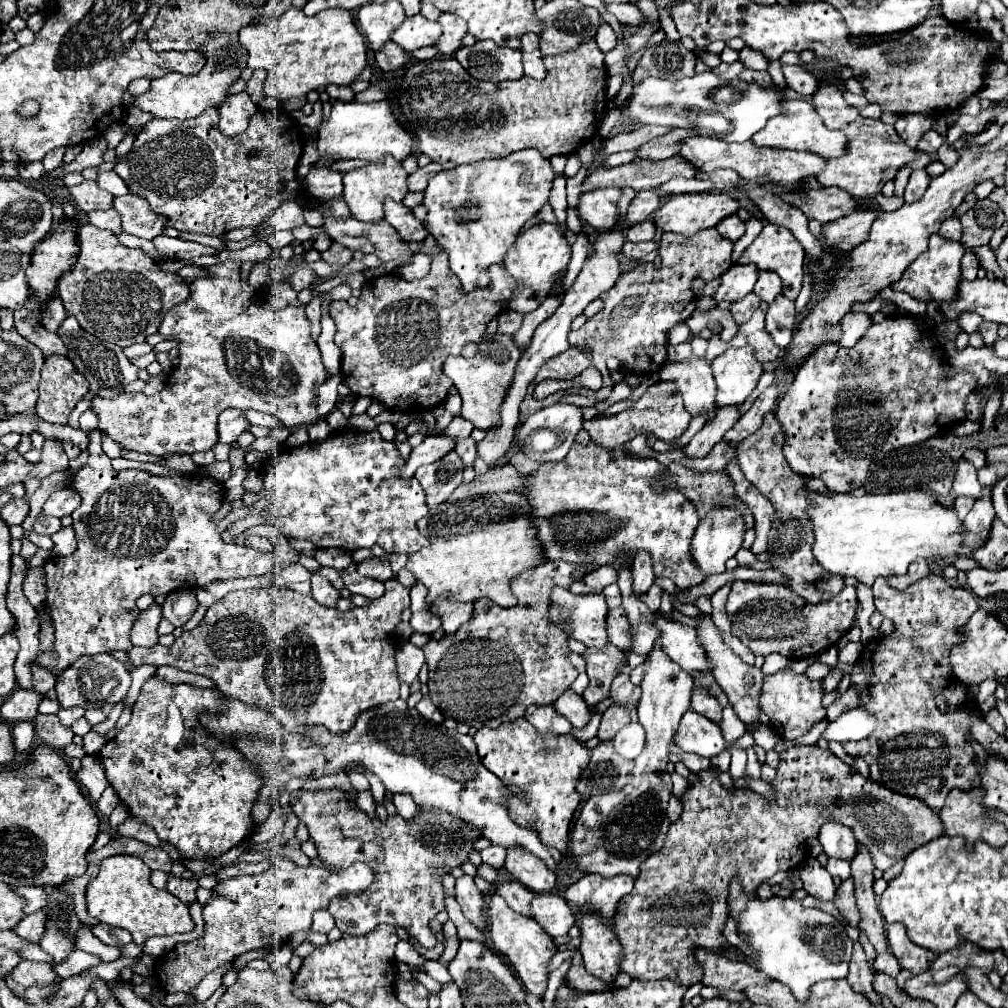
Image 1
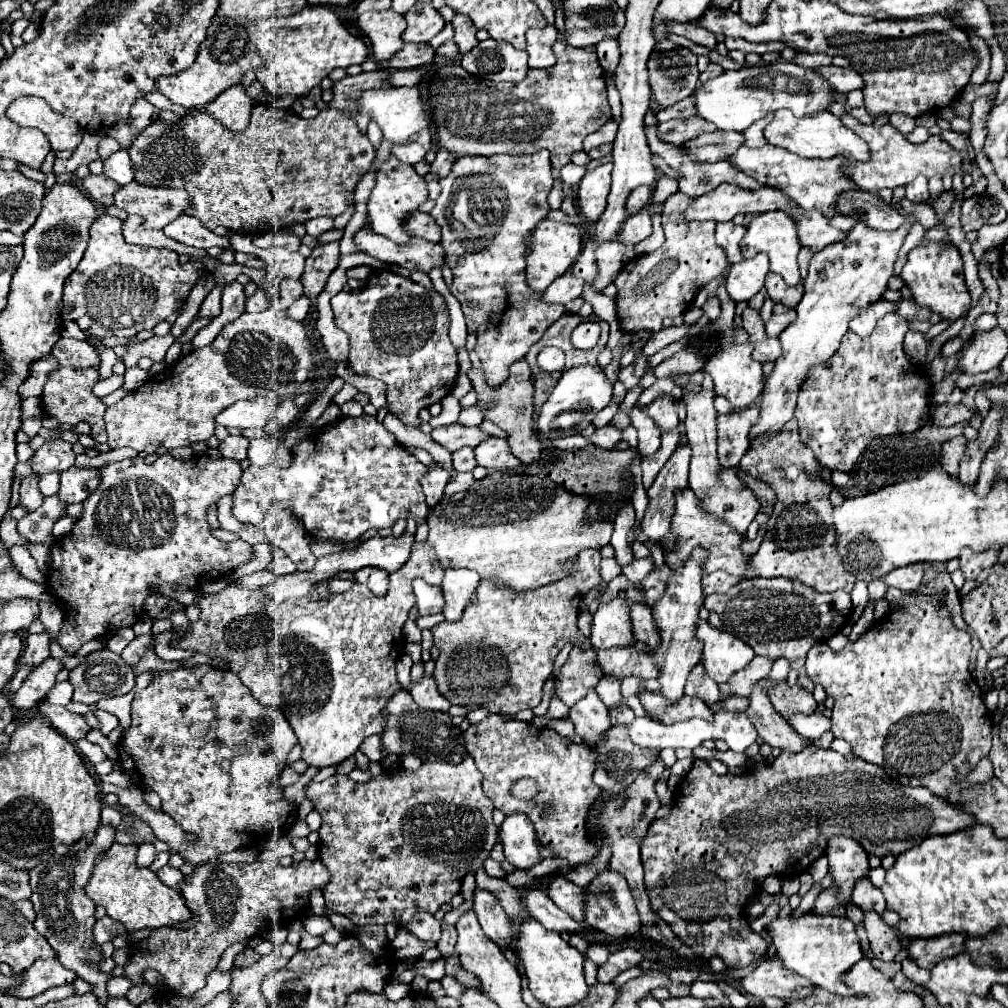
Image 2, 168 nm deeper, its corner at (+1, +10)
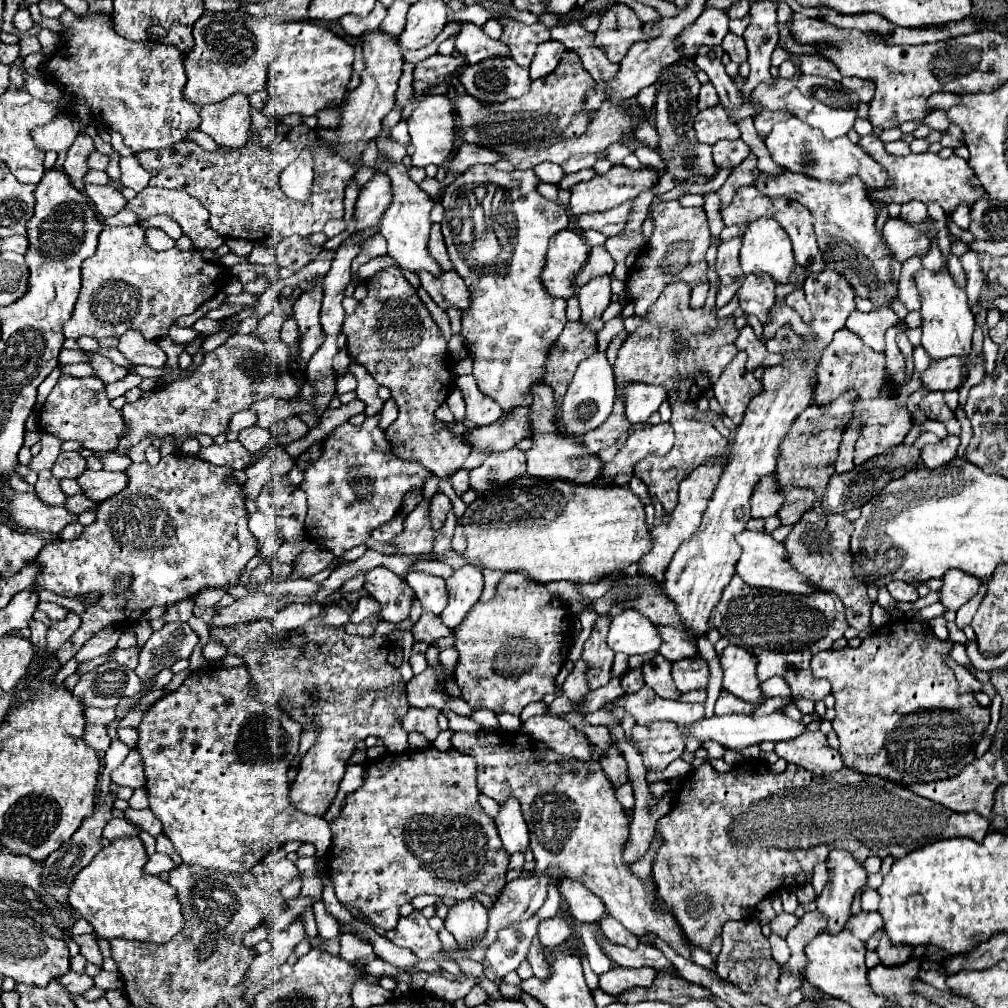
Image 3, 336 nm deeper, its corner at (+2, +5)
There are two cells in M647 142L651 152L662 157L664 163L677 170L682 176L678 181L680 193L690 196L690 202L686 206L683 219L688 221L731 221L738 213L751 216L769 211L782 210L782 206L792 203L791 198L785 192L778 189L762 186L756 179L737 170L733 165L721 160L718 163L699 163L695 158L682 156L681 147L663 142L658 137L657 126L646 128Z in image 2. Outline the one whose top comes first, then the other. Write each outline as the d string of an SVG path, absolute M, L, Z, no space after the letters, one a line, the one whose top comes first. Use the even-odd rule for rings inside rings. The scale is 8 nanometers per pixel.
M657 126L654 128L646 128L647 142L651 149L651 152L659 157L662 157L664 163L677 170L678 173L682 176L678 181L678 189L680 193L683 193L687 196L698 196L702 195L705 192L709 192L715 187L722 185L722 183L729 183L732 185L737 185L747 190L758 190L762 188L762 184L759 184L756 179L746 175L745 173L737 170L733 165L726 163L725 160L721 160L718 163L708 164L708 163L699 163L695 158L682 156L681 147L678 145L673 145L667 142L663 142L660 137L658 137Z
M722 183L715 189L705 192L702 195L692 196L688 206L686 206L683 219L688 221L713 221L725 222L731 221L738 213L751 216L769 211L782 210L782 206L792 203L791 198L785 195L785 192L778 189L764 186L758 190L747 190L737 185Z

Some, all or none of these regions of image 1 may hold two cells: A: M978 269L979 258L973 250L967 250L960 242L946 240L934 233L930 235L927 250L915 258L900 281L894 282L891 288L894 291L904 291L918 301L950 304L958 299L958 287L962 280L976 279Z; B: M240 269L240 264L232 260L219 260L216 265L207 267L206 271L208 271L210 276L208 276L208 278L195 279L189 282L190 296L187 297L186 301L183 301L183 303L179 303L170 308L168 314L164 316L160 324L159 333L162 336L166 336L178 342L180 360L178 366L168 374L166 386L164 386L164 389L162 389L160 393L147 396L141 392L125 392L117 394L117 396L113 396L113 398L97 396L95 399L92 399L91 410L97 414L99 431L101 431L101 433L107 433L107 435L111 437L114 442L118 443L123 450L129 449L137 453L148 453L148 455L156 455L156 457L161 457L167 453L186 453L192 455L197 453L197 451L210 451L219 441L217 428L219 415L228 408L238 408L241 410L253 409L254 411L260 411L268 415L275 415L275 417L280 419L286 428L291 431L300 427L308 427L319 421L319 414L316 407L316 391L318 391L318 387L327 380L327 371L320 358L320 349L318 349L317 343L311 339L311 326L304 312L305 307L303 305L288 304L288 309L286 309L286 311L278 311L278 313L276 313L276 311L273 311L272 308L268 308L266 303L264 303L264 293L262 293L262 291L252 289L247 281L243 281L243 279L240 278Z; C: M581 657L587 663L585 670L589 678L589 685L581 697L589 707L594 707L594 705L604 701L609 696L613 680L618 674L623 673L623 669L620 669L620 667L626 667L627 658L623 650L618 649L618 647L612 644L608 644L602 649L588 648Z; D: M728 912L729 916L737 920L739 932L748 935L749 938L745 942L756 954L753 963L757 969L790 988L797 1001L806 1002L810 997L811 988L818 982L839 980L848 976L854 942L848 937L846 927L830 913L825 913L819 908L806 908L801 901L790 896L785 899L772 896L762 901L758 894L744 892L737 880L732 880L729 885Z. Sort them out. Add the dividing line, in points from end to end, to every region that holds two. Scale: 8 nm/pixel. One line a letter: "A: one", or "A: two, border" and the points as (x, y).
A: two, border (967, 250), (960, 260), (960, 274), (963, 279)
B: one
C: one
D: one

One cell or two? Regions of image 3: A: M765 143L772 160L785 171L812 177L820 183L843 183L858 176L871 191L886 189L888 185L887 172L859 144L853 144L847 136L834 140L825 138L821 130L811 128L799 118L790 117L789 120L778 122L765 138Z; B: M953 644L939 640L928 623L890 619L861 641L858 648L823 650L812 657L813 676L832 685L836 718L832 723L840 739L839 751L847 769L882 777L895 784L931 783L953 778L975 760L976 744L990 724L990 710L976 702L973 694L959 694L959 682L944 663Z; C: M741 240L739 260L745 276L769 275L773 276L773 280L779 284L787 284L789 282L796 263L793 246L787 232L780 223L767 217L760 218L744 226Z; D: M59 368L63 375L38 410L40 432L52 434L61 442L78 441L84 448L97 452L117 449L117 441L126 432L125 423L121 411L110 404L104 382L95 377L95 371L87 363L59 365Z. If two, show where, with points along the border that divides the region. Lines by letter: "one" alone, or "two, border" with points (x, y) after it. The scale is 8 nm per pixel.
A: one
B: one
C: one
D: two, border (63, 375), (79, 376), (94, 375)

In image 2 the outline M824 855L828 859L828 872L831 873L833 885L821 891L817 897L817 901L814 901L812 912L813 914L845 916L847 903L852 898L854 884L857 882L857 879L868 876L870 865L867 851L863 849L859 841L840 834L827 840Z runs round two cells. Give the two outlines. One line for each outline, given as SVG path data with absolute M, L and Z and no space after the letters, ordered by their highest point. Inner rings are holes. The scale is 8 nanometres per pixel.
M837 835L827 840L827 847L824 855L828 859L828 872L831 873L834 886L838 886L838 900L848 903L852 898L854 884L859 878L868 876L870 865L868 854L859 841L846 835Z
M838 886L823 889L813 904L813 914L845 916L847 903L838 900Z

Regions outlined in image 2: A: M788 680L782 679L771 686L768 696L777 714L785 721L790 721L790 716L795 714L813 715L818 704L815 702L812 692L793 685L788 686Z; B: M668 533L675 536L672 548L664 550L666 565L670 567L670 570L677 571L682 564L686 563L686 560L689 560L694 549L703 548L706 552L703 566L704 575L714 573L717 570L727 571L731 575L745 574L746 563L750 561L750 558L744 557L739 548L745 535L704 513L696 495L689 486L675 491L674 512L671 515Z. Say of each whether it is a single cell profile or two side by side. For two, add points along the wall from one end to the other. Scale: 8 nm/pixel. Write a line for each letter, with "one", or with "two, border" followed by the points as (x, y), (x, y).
A: one
B: one

